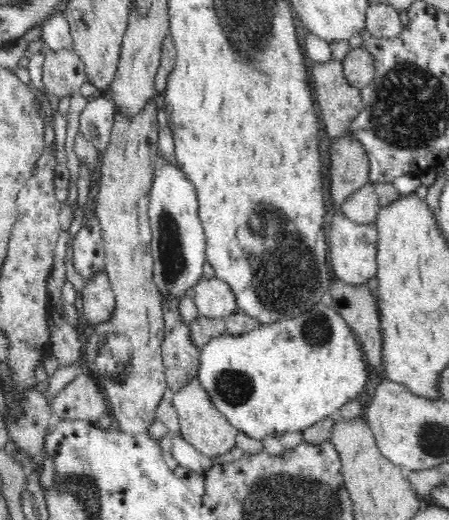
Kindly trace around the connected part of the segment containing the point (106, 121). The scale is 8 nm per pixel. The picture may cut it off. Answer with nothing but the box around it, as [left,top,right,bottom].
[79,92,116,152]

